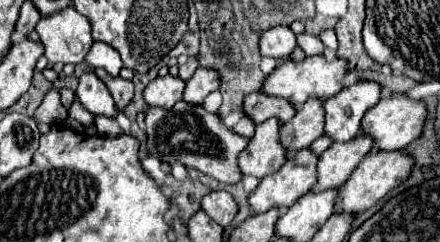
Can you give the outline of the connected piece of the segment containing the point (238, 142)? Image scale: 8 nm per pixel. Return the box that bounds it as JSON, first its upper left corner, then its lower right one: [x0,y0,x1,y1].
[146,101,248,183]

